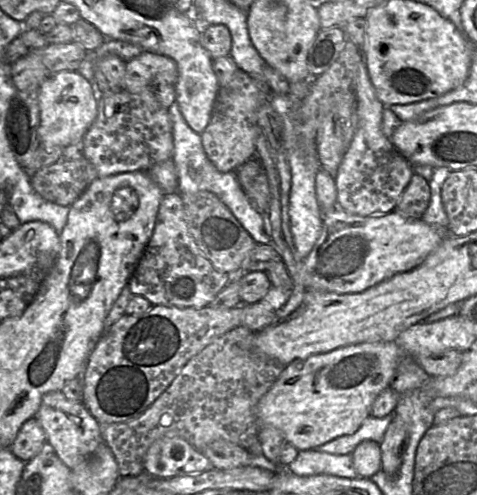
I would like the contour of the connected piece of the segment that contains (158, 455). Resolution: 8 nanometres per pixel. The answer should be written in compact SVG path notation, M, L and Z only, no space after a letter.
M180 437L156 440L144 459L144 472L159 478L199 474L212 468L207 457Z

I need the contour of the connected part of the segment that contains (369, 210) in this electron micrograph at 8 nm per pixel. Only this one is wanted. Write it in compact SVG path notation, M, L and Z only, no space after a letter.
M362 52L362 61L355 76L357 126L334 178L337 207L360 216L386 214L395 207L412 176L413 166L398 152L382 130L382 104L369 78Z

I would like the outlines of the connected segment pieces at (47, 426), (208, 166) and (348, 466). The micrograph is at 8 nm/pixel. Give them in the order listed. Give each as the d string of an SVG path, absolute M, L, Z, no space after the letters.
M62 391L45 394L35 416L59 459L70 469L87 461L102 443L101 425L82 402L69 400Z
M176 101L169 108L169 117L172 123L173 161L177 171L177 192L184 194L198 191L214 193L232 212L235 218L258 244L271 244L271 237L265 231L266 215L260 213L244 192L235 170L220 172L208 159L202 145L201 136L193 131L183 118Z
M317 449L299 451L287 468L301 477L326 474L348 479L359 478L351 454L334 455Z

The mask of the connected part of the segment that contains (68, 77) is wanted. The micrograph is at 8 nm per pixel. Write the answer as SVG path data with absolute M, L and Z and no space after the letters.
M78 71L51 74L38 88L40 108L39 143L44 148L67 147L81 141L93 124L98 110L91 83Z

